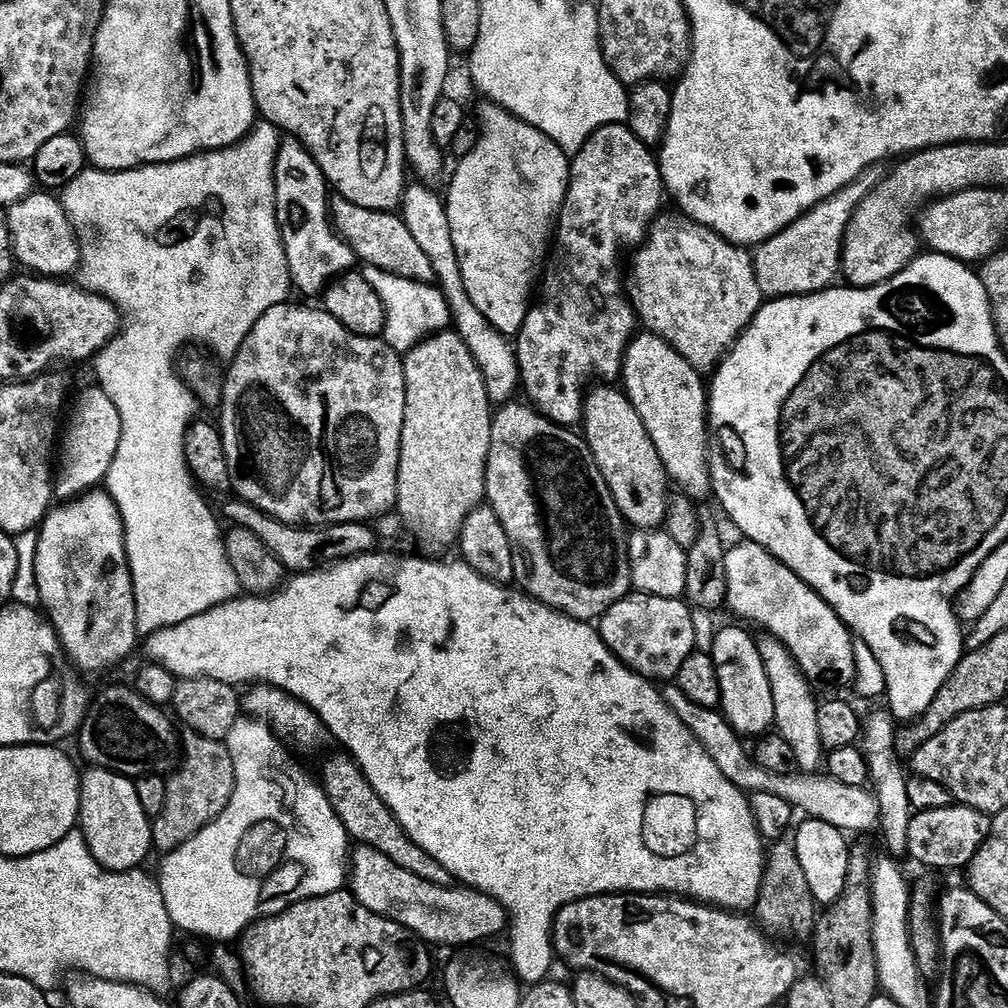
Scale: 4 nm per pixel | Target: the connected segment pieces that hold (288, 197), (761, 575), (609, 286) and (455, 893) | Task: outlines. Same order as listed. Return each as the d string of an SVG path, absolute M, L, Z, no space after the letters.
M295 138L285 139L276 155L276 221L297 293L319 297L333 280L357 267L356 255L332 226L330 185L312 153Z
M741 539L739 543L733 548L731 545L725 554L726 582L728 583L727 607L729 609L732 607L734 615L761 624L767 635L781 640L790 650L792 657L796 659L797 666L800 667L809 684L813 686L825 684L828 688L844 688L848 684L849 687L856 678L854 636L840 621L837 612L810 585L794 575L782 561L775 560L761 544L745 539Z
M627 123L607 124L599 128L594 135L582 146L582 150L577 156L570 160L570 179L568 182L568 193L564 199L563 206L560 207L560 215L554 233L554 251L543 269L542 287L538 292L538 299L529 307L526 314L526 322L522 330L514 337L514 347L516 349L516 361L520 367L520 382L522 392L529 396L531 407L535 408L541 416L548 420L553 420L561 426L576 426L584 419L584 401L586 399L586 387L584 388L584 376L616 376L621 375L624 366L624 355L628 352L628 345L632 343L638 332L638 317L635 308L632 307L629 297L626 295L626 284L620 281L620 272L616 267L620 264L620 247L623 244L643 245L648 238L648 229L655 222L656 217L661 215L660 208L666 201L666 189L664 186L664 176L660 172L660 166L653 149L647 144L643 144L638 137L631 132Z
M357 847L350 856L350 891L358 903L379 916L401 924L405 930L429 945L476 944L488 940L509 923L504 907L491 896L464 886L443 888L426 882L410 870L402 870L386 854L373 848Z

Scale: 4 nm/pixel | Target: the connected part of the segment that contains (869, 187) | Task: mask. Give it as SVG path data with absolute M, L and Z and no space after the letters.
M879 167L867 168L852 184L848 184L838 194L823 200L804 216L794 221L754 252L756 278L761 293L768 298L782 296L809 296L812 292L822 292L833 283L832 280L842 268L844 255L844 235L852 215L868 195L875 190L882 172Z

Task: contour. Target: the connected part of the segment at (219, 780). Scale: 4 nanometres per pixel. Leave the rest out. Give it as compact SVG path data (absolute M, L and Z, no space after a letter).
M193 735L191 739L189 744L187 741L182 765L167 777L166 806L162 814L152 820L152 846L160 854L177 851L209 823L218 819L234 794L235 768L226 744L198 735Z

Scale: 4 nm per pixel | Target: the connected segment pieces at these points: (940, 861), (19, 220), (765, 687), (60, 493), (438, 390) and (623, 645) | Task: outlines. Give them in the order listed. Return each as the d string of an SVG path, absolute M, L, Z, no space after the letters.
M957 802L944 808L930 808L930 814L917 811L910 822L907 855L920 864L933 864L936 868L967 869L972 856L988 834L990 820L976 809Z
M36 190L7 209L8 229L12 235L12 250L17 261L25 264L27 271L44 278L68 278L77 271L80 246L76 229L64 213L64 205L55 195Z
M726 626L715 633L712 661L718 671L721 711L739 735L759 737L767 733L774 720L774 698L762 663L759 643L742 628Z
M99 386L91 387L77 400L60 442L54 492L62 500L73 499L97 487L97 483L107 477L121 442L121 418L118 408Z
M445 330L435 336L426 338L423 343L411 348L403 357L404 377L406 378L406 410L404 411L404 425L402 426L402 442L400 443L400 465L398 466L398 486L396 487L396 507L403 527L408 528L424 543L425 553L444 552L447 548L455 549L460 539L460 531L466 518L481 507L486 500L486 466L490 454L490 438L492 437L492 418L494 405L486 394L486 386L466 342L454 330Z
M636 592L629 594L624 600L619 600L614 606L610 606L608 613L601 616L598 621L598 631L606 646L630 671L637 672L642 678L653 682L661 682L660 680L672 682L682 670L682 664L686 662L686 658L690 658L696 651L693 613L693 609L683 599L654 598Z

